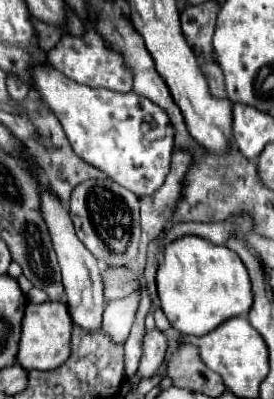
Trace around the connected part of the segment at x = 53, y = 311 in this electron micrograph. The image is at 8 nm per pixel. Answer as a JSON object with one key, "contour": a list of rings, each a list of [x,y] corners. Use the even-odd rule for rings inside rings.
{"contour":[[[46,301],[40,305],[28,303],[24,321],[22,321],[22,339],[20,339],[20,351],[18,351],[18,363],[24,369],[40,369],[50,371],[54,367],[60,367],[70,357],[70,337],[72,337],[72,317],[68,313],[66,303],[58,301]]]}

